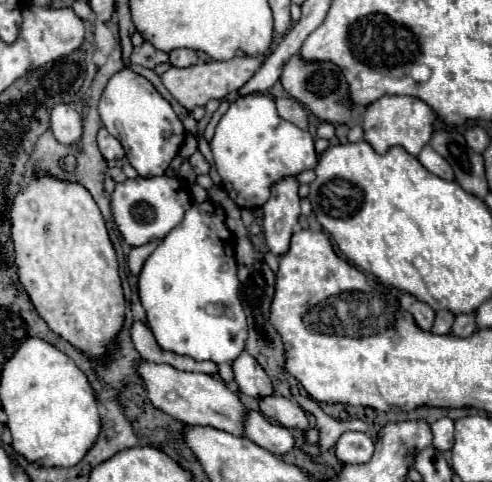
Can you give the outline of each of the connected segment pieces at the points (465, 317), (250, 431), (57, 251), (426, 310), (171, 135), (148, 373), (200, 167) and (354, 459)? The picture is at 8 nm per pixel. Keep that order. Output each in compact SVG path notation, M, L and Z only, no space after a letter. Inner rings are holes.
M460 314L454 320L454 328L450 330L450 334L458 336L458 338L468 338L476 332L476 320L474 314Z
M252 410L246 416L246 436L276 456L282 456L294 448L294 434L290 428L268 422L260 412Z
M50 176L34 178L18 192L12 204L10 222L18 278L26 288L36 312L58 336L98 362L98 356L110 348L110 340L114 340L114 336L124 326L126 300L118 274L116 252L110 242L104 218L90 192L80 184L60 182Z
M402 294L400 306L406 308L406 312L410 312L414 316L414 322L418 324L418 328L422 328L422 330L430 330L432 328L432 322L434 322L434 316L436 314L434 314L434 310L428 304L418 302L410 294Z
M124 66L108 80L98 104L98 114L104 128L126 150L128 162L144 178L162 176L186 138L186 130L180 118L176 116L176 112L172 110L172 106L160 96L160 92L144 76L136 74L128 66Z
M144 360L138 364L138 374L146 384L148 398L158 410L174 416L188 426L210 426L234 436L242 436L242 412L246 412L246 406L236 392L228 390L226 384L222 384L222 380L208 374L182 372L172 368L170 364L152 364Z
M198 150L188 158L188 162L190 162L192 168L196 170L196 174L208 174L208 164L206 164L204 156L202 156Z
M344 432L336 446L336 458L342 464L366 464L374 454L374 442L368 434L362 432Z

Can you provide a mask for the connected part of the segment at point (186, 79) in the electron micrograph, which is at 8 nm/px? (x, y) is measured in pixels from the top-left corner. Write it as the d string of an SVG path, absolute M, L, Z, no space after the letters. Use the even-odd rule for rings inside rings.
M236 56L226 62L216 62L216 60L200 62L190 68L174 68L172 66L168 72L162 74L162 82L186 110L192 110L196 106L204 106L212 98L222 100L230 92L236 92L242 84L246 84L250 80L250 76L254 76L254 72L260 68L264 58L266 56Z

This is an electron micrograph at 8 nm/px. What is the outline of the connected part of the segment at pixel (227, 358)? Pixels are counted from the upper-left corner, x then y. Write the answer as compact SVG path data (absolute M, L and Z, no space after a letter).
M212 200L192 204L182 224L150 254L138 276L140 302L160 348L194 360L212 360L218 364L218 376L230 382L234 378L230 364L242 354L246 342L246 314L238 300L238 284L234 236L226 226L224 208Z

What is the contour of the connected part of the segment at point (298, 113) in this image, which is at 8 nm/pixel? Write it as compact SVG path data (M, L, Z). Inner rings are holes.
M278 98L276 100L276 108L280 118L292 122L294 126L308 130L308 112L302 108L302 104L298 104L298 100L294 98Z

